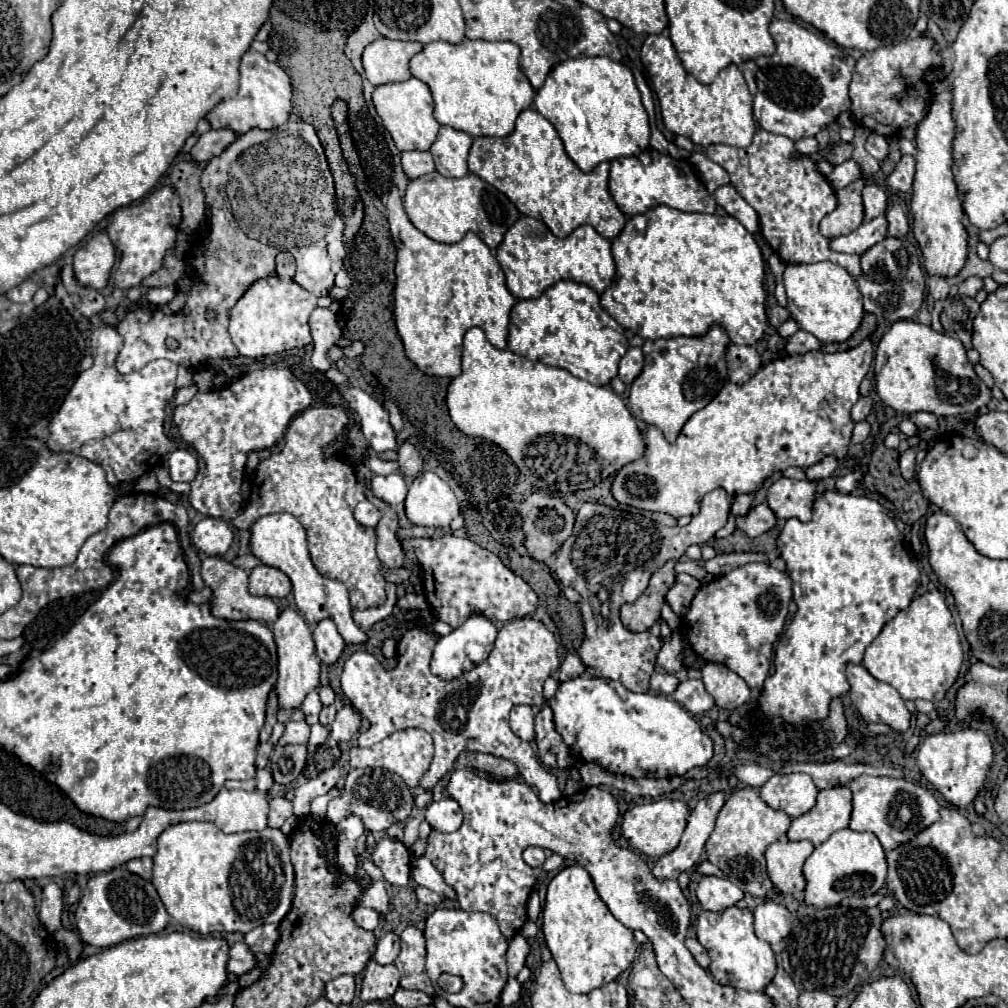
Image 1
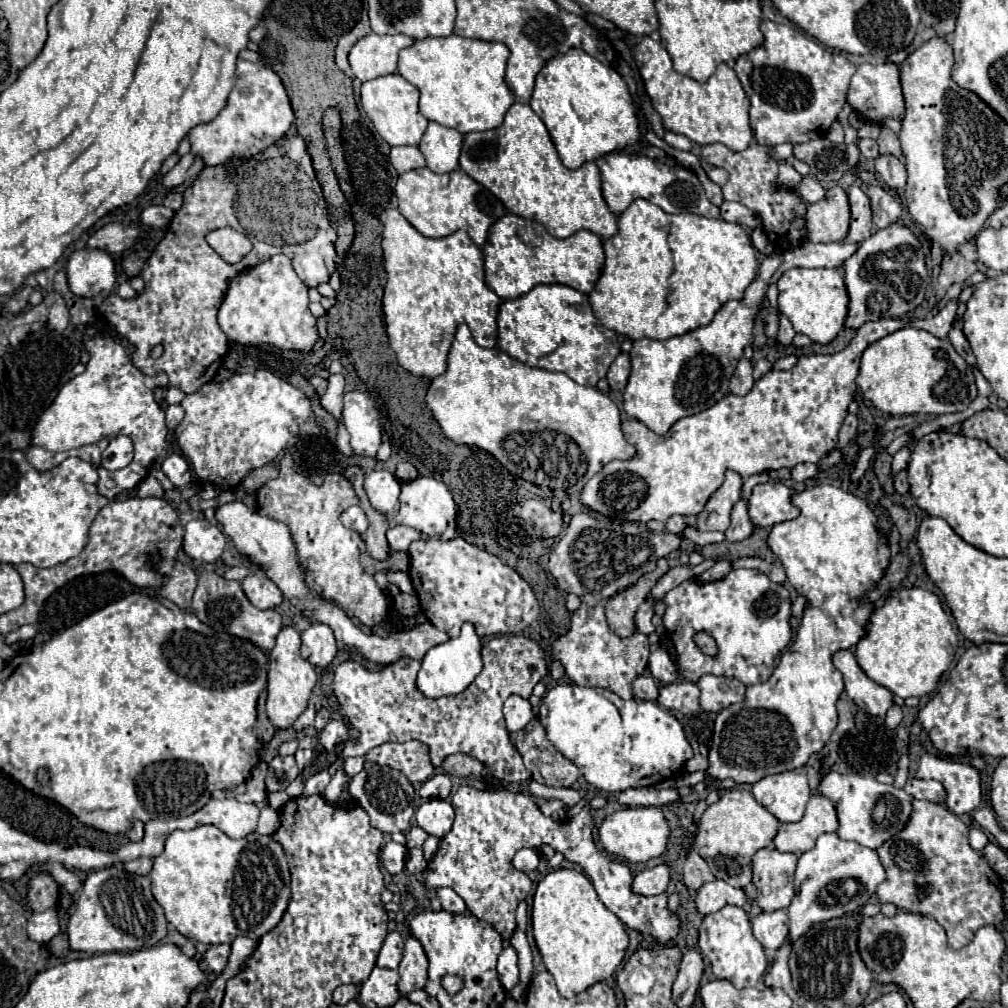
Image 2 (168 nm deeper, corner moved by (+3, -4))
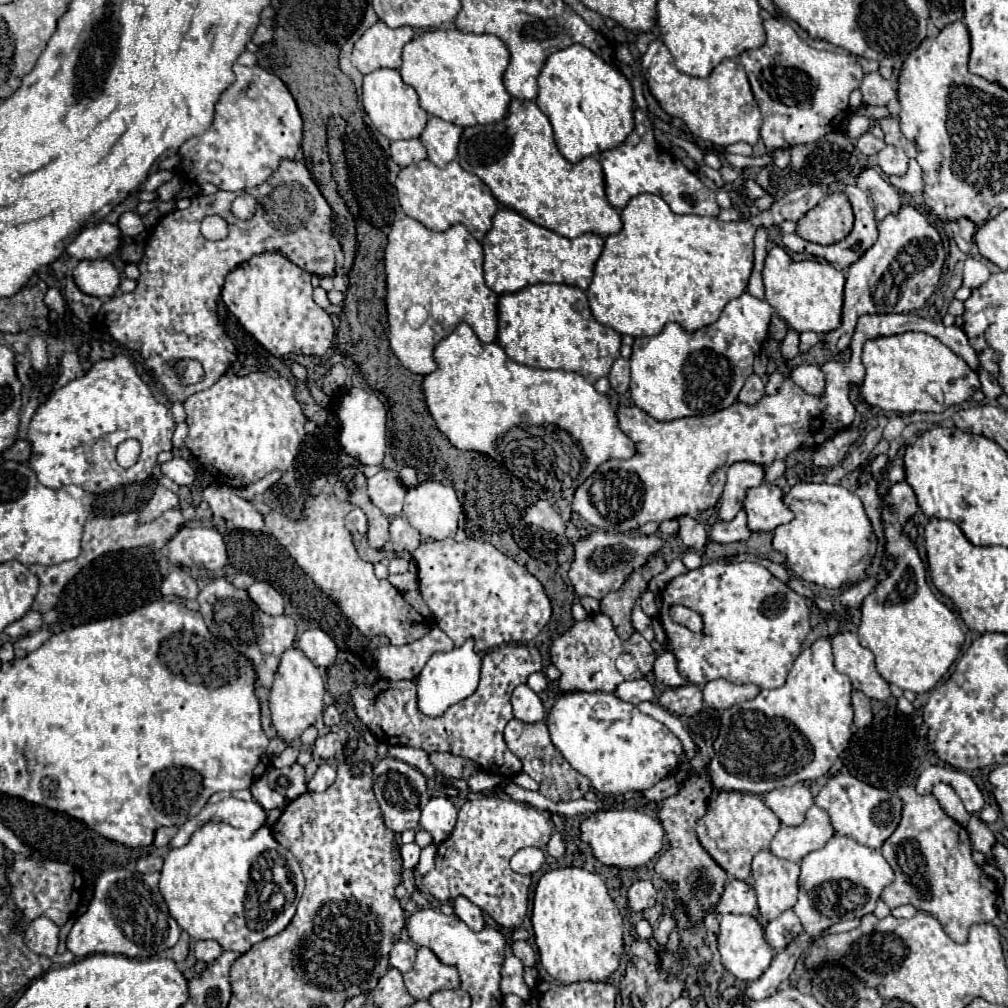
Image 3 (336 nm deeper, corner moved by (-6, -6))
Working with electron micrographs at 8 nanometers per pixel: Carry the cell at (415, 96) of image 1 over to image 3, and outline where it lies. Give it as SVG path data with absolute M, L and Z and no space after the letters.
M378 69L364 77L362 81L362 105L374 127L390 141L416 139L426 127L428 113L418 105L416 91L406 85L396 69Z

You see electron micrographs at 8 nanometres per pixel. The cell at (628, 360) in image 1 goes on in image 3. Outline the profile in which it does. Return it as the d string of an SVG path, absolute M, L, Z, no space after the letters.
M618 357L612 365L608 379L610 379L610 385L616 393L626 393L628 385L630 385L630 363L628 363L628 359Z

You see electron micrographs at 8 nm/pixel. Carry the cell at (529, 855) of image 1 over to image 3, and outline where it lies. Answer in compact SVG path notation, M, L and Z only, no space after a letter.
M524 847L510 859L512 871L516 871L520 875L536 873L542 867L542 863L544 863L544 853L538 847Z

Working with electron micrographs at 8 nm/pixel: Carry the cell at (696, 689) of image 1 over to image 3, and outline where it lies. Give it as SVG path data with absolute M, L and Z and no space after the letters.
M682 685L674 689L666 689L658 697L658 705L664 707L672 715L696 715L702 709L702 691L698 685Z

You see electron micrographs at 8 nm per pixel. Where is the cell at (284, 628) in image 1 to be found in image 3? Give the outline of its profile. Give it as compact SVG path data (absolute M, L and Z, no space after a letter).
M288 649L282 655L282 663L274 675L274 685L270 689L272 725L286 743L300 739L300 735L322 717L325 693L324 679L320 671L306 659L306 655L302 655L300 649Z

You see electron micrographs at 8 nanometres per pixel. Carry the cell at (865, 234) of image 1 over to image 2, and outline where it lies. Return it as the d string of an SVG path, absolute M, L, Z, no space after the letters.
M805 241L793 251L783 255L769 255L759 265L757 279L747 287L741 301L725 303L705 327L689 331L665 341L639 339L631 349L631 375L623 393L623 409L631 419L645 423L653 433L665 435L679 419L701 413L715 405L729 393L729 379L737 361L743 355L743 347L751 343L753 319L759 311L761 299L767 287L775 283L787 269L793 267L839 267L855 251L859 243L835 241L835 243L811 243Z

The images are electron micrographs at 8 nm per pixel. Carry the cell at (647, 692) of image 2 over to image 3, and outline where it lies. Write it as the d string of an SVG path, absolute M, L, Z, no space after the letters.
M634 679L634 681L622 681L614 695L618 695L618 699L622 701L628 701L628 703L642 703L642 701L654 701L656 695L654 695L654 687L646 681L646 679Z

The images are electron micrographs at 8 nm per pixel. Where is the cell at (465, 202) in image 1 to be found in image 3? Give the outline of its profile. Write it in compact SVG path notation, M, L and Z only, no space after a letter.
M422 159L422 163L412 163L410 167L400 169L396 193L402 211L420 221L424 227L432 231L446 231L448 227L462 223L476 239L486 235L486 231L492 227L492 217L498 211L498 203L486 183L482 183L480 177L464 171L456 161L450 161L444 169L440 169L428 159Z

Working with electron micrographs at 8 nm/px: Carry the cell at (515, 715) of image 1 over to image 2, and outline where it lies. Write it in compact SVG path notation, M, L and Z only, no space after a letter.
M511 695L505 701L503 713L505 713L509 733L515 733L517 729L525 729L525 725L529 725L533 721L533 717L535 717L533 711L531 711L529 701L523 699L523 697L517 697L517 695Z

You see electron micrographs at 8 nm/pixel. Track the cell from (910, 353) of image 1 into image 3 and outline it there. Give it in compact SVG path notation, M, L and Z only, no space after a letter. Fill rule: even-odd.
M908 331L890 337L868 339L864 343L862 363L866 367L866 375L860 385L860 395L868 405L880 407L884 411L940 413L954 403L966 401L976 389L980 389L978 373L972 371L952 349L928 333ZM932 385L940 389L940 395L930 393Z

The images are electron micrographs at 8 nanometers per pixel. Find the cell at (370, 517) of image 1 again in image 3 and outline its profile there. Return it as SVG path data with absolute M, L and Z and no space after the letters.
M354 507L354 509L346 515L346 523L348 523L348 527L350 527L352 531L358 531L360 535L366 535L366 531L368 531L366 515L364 515L364 511L358 509L358 507Z

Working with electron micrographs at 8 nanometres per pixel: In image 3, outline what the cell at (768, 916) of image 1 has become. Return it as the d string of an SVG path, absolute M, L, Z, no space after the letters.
M792 909L784 911L780 917L776 917L774 921L770 921L764 929L764 937L770 943L770 947L774 947L776 951L782 951L792 939L796 939L802 933L802 925L800 919L796 917L796 913Z

